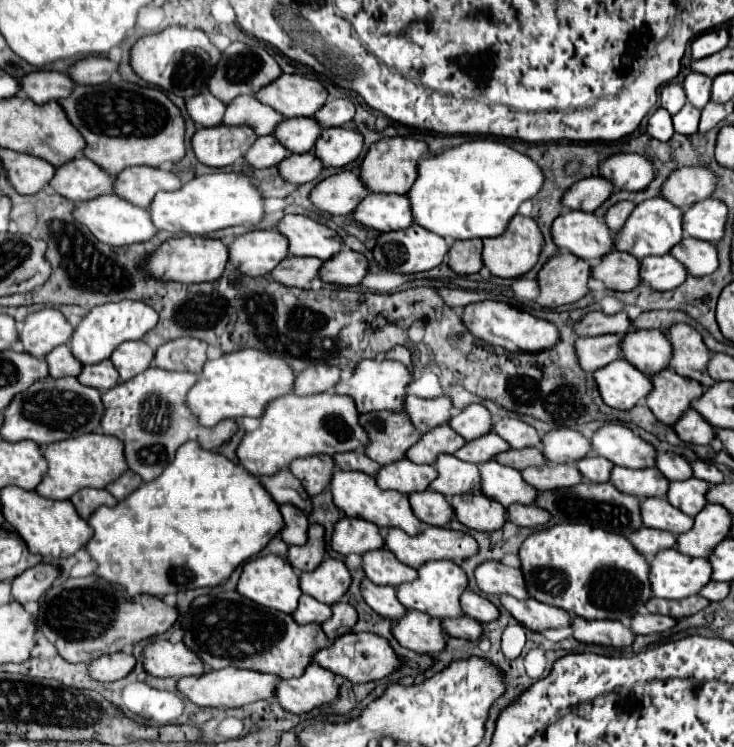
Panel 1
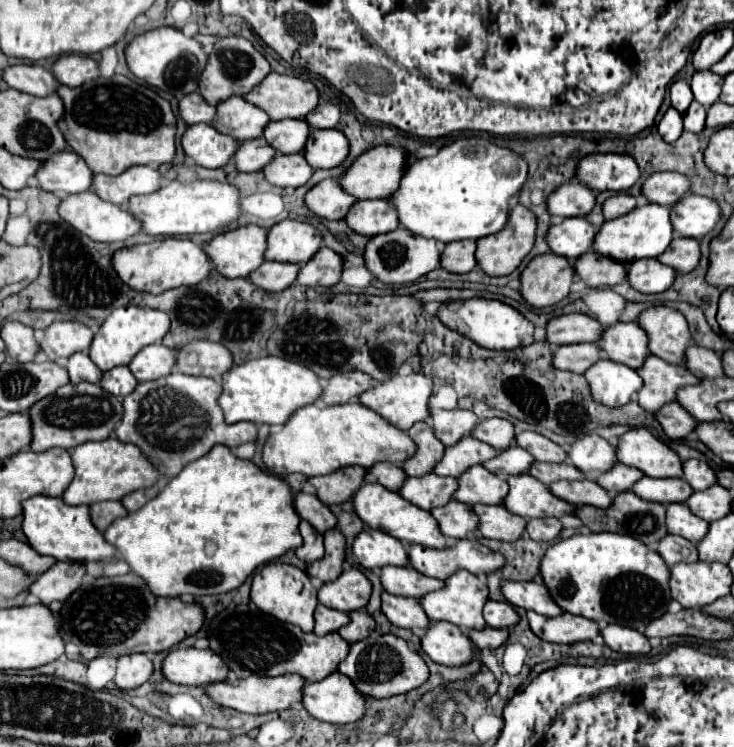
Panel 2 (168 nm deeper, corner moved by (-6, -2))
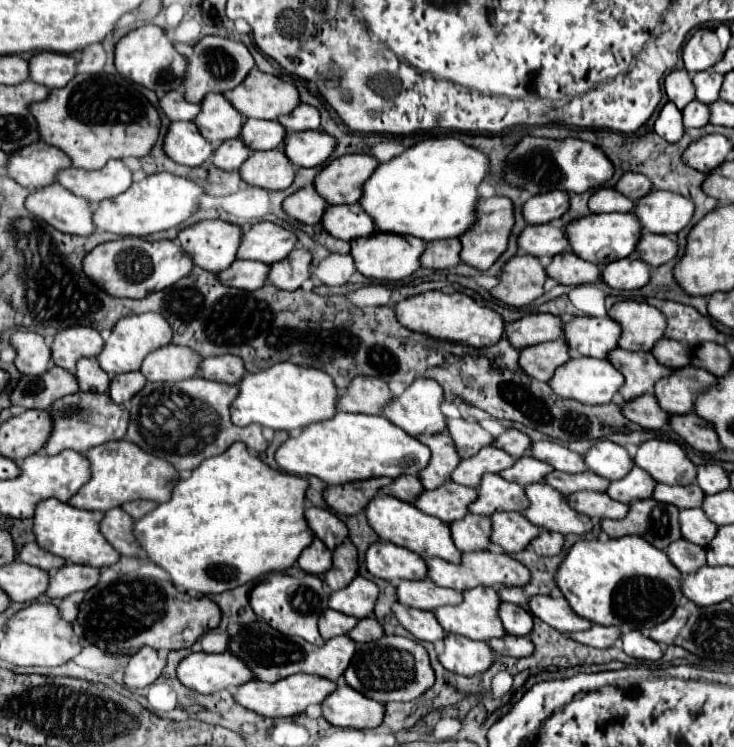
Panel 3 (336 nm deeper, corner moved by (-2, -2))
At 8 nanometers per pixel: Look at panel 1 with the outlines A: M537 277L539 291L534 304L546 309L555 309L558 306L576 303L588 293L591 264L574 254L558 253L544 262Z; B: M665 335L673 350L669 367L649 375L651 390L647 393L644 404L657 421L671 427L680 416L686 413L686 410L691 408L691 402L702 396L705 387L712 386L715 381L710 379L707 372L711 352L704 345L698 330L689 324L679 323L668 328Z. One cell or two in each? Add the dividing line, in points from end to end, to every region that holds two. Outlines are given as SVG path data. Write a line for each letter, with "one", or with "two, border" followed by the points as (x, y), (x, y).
A: one
B: two, border (668, 367), (671, 367), (679, 375), (696, 379), (704, 387)

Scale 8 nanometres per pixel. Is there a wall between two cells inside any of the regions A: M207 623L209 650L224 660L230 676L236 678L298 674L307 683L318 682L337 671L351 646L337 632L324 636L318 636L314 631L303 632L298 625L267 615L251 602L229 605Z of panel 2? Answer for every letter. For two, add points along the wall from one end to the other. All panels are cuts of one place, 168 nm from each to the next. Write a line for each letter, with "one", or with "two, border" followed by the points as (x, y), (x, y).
A: one

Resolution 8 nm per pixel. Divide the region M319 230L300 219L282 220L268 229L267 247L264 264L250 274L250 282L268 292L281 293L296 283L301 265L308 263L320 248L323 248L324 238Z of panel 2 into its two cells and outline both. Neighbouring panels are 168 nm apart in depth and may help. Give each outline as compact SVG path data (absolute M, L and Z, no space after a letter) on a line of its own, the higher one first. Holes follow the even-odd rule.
M282 220L268 229L266 261L304 265L323 248L322 237L320 231L306 221Z
M264 261L250 274L250 282L268 292L281 293L296 283L301 264L277 261Z

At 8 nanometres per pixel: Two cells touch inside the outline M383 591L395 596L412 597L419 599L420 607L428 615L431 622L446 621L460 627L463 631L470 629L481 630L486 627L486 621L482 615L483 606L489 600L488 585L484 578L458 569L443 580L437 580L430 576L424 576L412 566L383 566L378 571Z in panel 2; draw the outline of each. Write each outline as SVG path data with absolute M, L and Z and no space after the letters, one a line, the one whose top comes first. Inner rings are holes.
M383 566L378 571L383 591L395 596L412 597L419 599L424 594L442 588L443 580L437 580L430 576L424 576L412 566Z
M458 569L445 579L442 588L424 594L424 597L419 598L419 601L420 607L423 608L424 613L428 615L431 622L446 621L455 624L463 631L470 629L481 630L487 625L482 610L485 602L489 600L488 595L488 585L485 583L484 578L476 576L476 574L468 572L468 570Z

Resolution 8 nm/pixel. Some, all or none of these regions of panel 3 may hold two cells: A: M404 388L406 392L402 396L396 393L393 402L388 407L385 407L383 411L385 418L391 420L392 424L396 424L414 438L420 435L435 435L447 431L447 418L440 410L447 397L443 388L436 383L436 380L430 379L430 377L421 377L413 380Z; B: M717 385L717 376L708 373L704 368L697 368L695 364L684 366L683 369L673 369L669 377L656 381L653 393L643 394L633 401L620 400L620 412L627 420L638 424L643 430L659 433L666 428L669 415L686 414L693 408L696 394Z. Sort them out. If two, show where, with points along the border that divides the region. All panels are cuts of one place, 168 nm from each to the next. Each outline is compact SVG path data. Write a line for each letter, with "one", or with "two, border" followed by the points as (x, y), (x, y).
A: one
B: two, border (653, 392), (658, 405), (668, 415)

